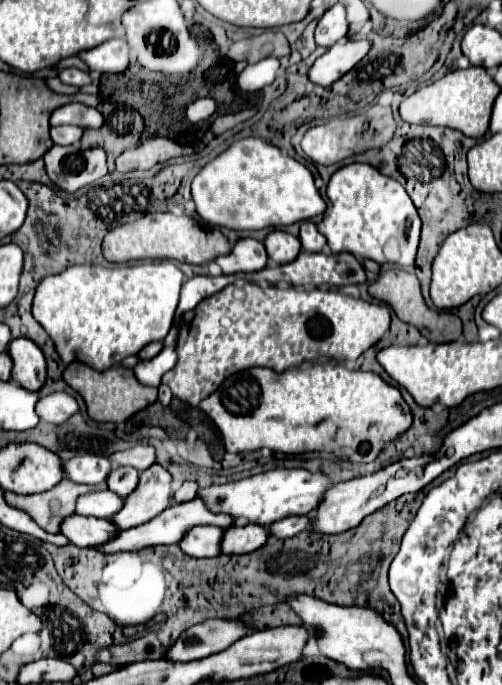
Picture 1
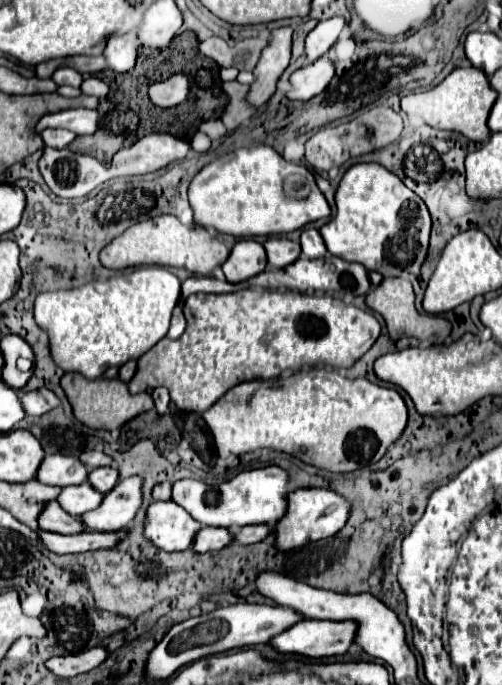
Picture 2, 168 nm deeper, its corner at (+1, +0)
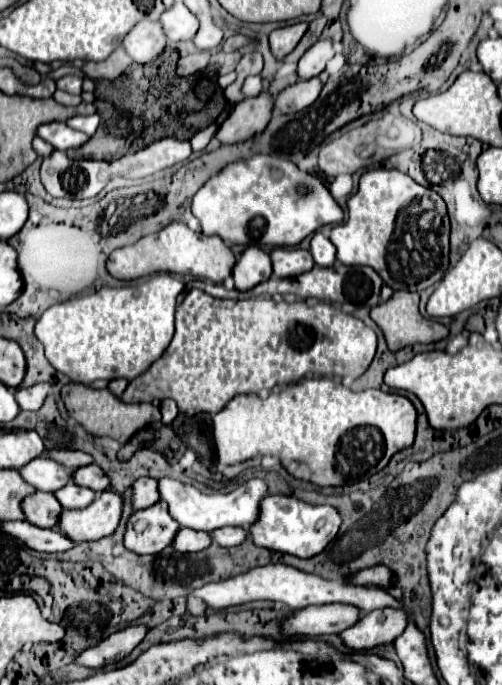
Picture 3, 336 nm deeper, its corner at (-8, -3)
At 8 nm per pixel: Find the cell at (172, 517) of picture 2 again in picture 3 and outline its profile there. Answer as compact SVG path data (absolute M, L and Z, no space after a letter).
M164 500L146 510L138 510L128 520L124 546L136 554L158 554L172 548L180 524L170 516Z

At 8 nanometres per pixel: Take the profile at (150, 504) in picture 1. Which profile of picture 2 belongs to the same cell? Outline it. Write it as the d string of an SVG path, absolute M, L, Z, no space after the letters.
M127 477L127 479L119 481L119 485L115 485L115 489L111 489L111 493L105 493L103 505L99 505L99 509L93 509L91 513L83 513L79 519L91 531L101 531L101 533L121 531L135 517L139 505L141 505L141 477Z

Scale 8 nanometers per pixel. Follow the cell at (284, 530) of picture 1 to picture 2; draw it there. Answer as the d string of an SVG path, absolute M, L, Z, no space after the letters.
M247 525L243 529L233 531L233 541L235 543L259 543L263 541L267 535L271 535L271 525Z

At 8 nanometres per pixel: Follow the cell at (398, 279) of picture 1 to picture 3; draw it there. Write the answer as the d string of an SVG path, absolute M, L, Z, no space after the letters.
M396 290L392 294L390 300L380 302L378 306L374 306L370 310L370 318L382 328L384 338L388 342L388 348L392 352L398 352L400 348L408 346L408 344L430 344L430 342L438 342L442 338L448 336L448 328L436 320L424 318L418 312L418 292L410 292L410 290Z

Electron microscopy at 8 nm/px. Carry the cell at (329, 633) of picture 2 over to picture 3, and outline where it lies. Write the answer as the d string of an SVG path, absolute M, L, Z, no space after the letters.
M382 608L370 614L360 616L356 624L342 630L338 636L350 650L370 650L378 644L392 642L406 624L406 616L402 610Z

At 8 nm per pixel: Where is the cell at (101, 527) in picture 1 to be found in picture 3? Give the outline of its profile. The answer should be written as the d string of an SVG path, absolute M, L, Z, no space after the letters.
M36 492L24 500L24 514L30 524L36 524L40 528L54 528L60 522L62 506L56 500L54 494L48 492Z

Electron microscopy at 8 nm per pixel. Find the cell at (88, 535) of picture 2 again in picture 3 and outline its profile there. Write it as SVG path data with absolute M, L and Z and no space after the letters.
M4 522L4 532L16 536L22 540L28 548L38 550L38 552L68 552L76 546L74 540L70 540L66 534L58 530L46 530L38 528L30 522Z

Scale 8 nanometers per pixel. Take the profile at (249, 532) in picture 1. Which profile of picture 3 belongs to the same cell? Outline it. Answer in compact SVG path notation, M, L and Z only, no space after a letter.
M182 528L180 536L176 536L176 546L174 550L188 554L188 552L202 552L212 544L212 538L208 532L196 532L192 528Z

